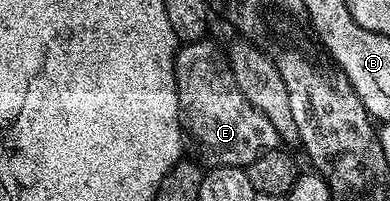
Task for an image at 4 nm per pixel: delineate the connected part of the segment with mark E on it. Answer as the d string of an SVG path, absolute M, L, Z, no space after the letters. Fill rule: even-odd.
M203 39L201 41L187 41L179 48L178 53L172 59L172 71L176 75L176 91L178 92L178 120L182 123L182 132L185 140L194 148L193 156L197 158L203 166L213 167L215 165L240 165L248 166L259 157L261 153L266 153L270 149L277 149L280 145L280 138L276 127L272 127L272 123L268 123L268 118L263 112L258 111L256 107L252 107L252 103L248 103L248 99L244 99L244 95L240 95L240 87L236 87L236 79L232 75L230 70L230 62L222 53L218 50L218 45L211 39Z

